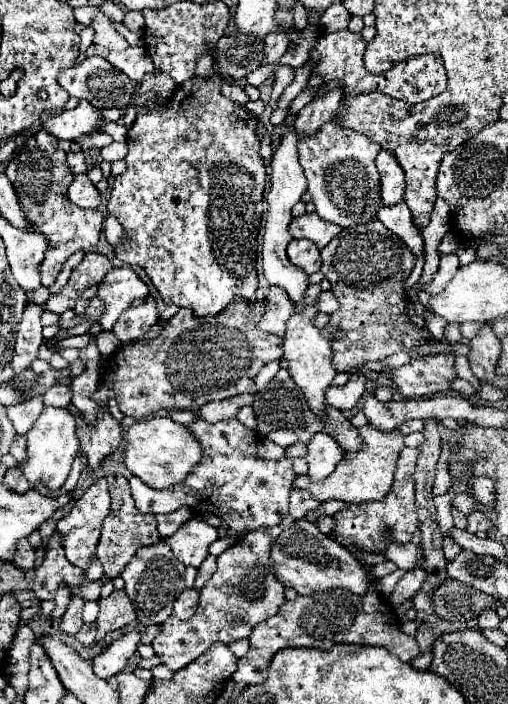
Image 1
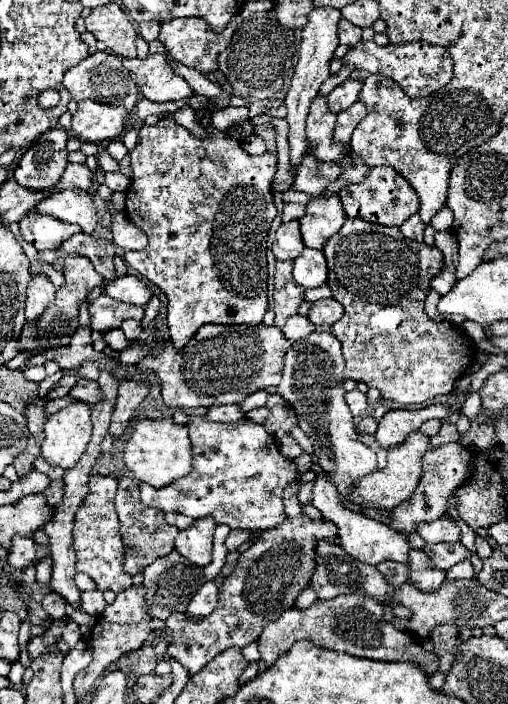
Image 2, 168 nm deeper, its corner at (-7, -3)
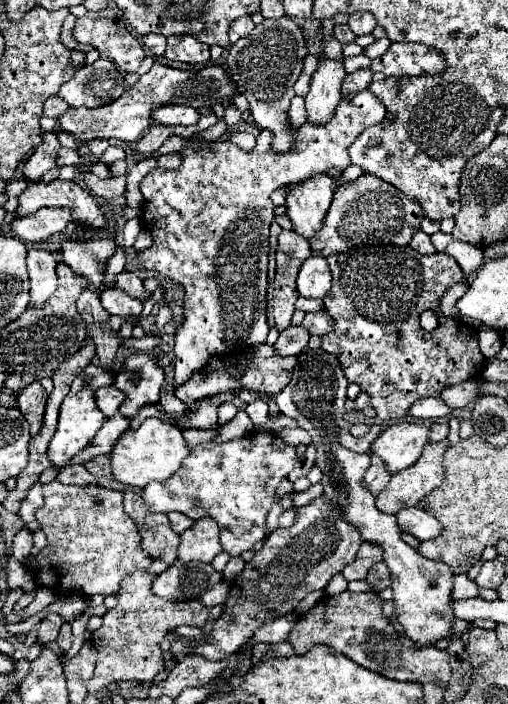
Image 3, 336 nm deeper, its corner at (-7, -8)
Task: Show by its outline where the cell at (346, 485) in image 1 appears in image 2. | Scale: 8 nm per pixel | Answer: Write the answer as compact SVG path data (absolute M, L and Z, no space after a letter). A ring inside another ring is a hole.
M418 431L412 433L402 445L388 449L388 465L380 471L374 471L372 475L362 477L362 481L354 485L354 501L362 501L366 507L372 509L394 509L396 505L412 497L422 477L422 459L430 447L430 437Z

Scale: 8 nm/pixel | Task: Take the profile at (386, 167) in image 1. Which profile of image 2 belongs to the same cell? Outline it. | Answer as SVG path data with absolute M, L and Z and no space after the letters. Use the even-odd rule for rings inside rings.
M374 167L368 171L368 175L360 183L352 183L346 189L338 193L342 201L342 209L346 217L358 217L376 225L388 225L388 227L400 227L410 215L414 215L420 207L418 195L394 173L390 167Z

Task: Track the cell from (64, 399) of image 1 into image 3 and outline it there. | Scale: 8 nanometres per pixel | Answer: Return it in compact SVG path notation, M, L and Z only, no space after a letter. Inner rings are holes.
M106 386L96 390L96 406L104 416L116 414L118 406L124 402L124 394L116 386Z

